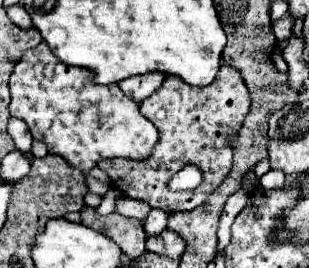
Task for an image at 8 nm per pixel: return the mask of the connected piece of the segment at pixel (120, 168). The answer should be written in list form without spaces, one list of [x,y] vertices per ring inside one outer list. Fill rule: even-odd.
[[[223,64],[219,74],[211,86],[187,86],[181,78],[169,74],[163,86],[141,102],[141,112],[147,116],[159,130],[159,142],[155,144],[153,152],[145,160],[125,160],[125,158],[111,158],[99,162],[99,168],[107,172],[113,186],[121,190],[129,198],[137,198],[147,202],[151,208],[161,208],[165,212],[181,212],[193,210],[201,206],[209,192],[213,192],[225,174],[231,168],[233,146],[231,138],[241,128],[251,100],[247,86],[233,66]],[[187,164],[195,164],[203,172],[203,182],[197,190],[187,190],[183,194],[169,192],[167,182],[169,178]]]

